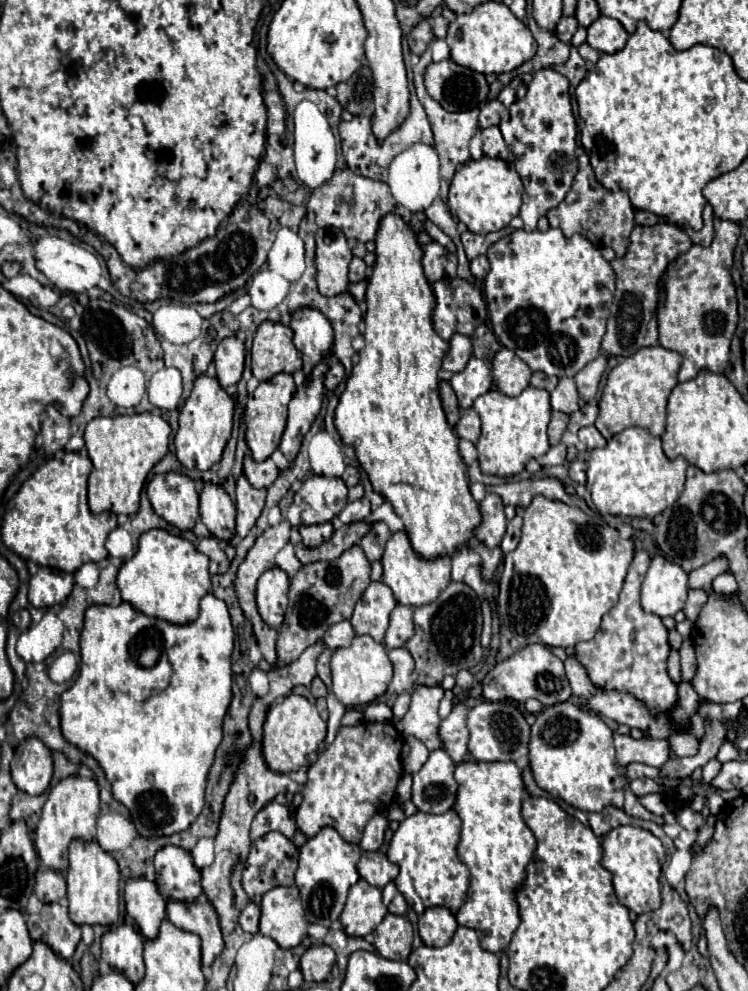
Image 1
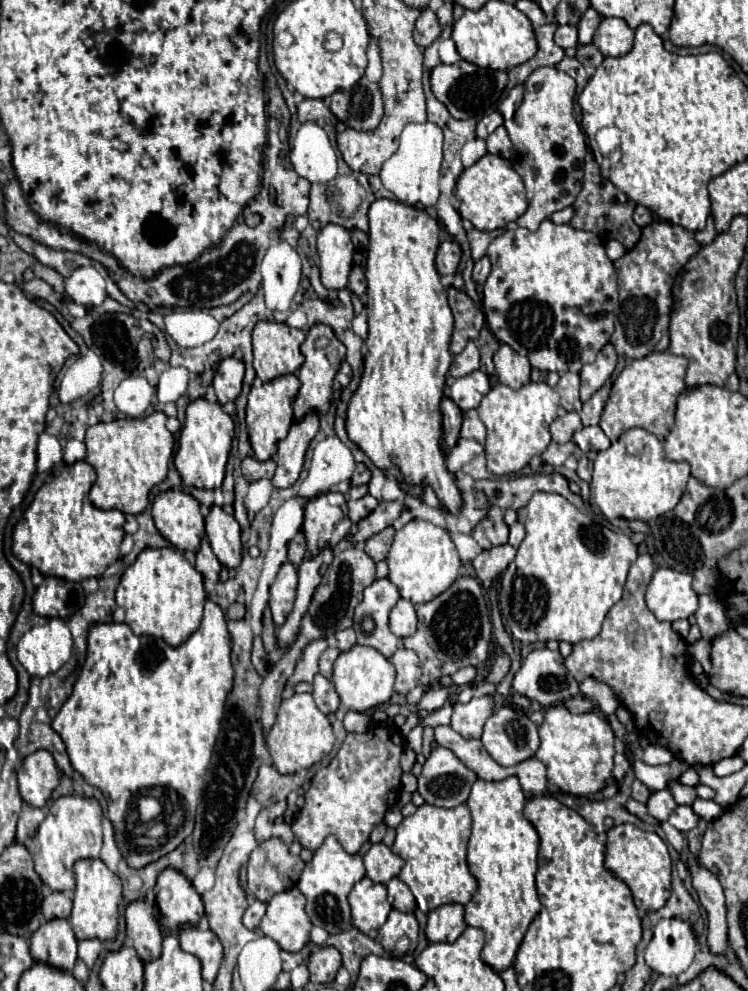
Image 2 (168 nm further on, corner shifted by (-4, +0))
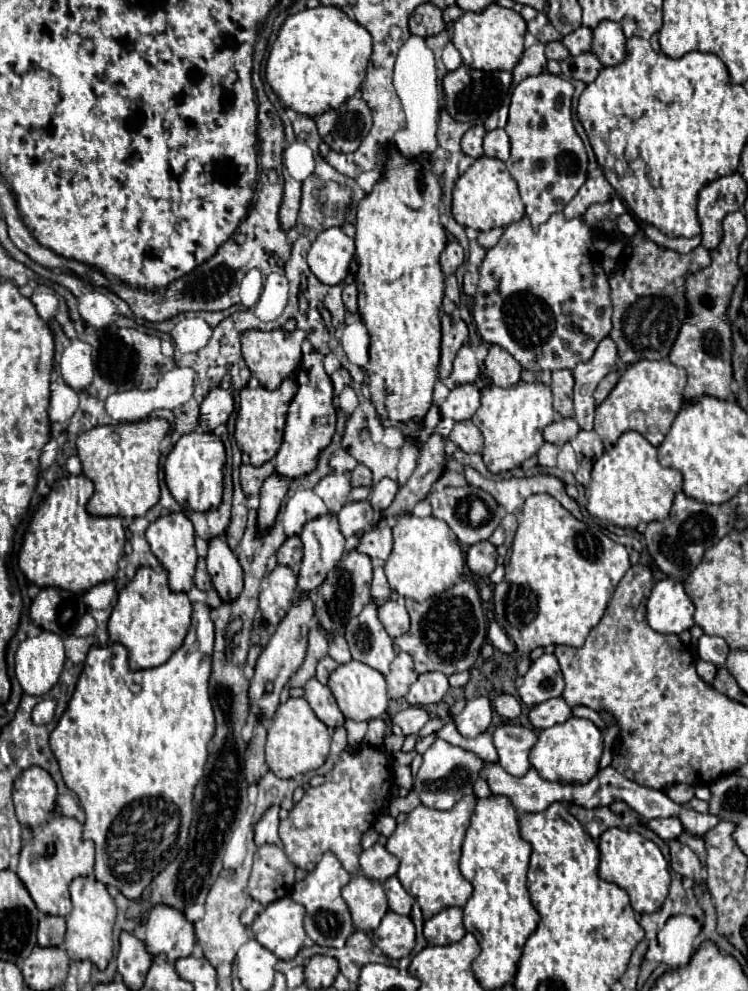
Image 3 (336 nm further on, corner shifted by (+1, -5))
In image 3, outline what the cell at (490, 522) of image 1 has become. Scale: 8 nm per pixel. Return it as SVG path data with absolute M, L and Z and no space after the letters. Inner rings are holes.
M489 541L471 545L467 551L467 565L479 577L489 577L495 569L495 561L497 561L497 549Z

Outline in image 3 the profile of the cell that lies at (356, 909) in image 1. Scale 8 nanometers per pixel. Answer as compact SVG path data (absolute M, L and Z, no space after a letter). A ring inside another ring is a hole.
M365 875L351 877L351 881L343 887L343 899L349 905L355 927L365 933L375 931L387 913L383 883Z

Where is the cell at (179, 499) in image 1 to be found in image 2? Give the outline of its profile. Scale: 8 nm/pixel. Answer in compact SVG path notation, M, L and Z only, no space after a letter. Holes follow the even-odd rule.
M182 490L160 492L152 502L152 518L158 532L180 550L196 550L204 538L200 502Z

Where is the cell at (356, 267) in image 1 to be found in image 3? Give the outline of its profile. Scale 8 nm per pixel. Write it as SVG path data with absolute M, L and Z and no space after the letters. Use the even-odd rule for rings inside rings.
M355 283L345 285L345 289L343 289L343 303L345 303L349 313L357 313L357 287L355 287Z

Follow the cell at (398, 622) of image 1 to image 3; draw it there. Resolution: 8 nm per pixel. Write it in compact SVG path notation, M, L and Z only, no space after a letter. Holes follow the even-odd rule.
M387 601L385 605L381 605L379 621L393 639L409 631L409 613L401 601Z

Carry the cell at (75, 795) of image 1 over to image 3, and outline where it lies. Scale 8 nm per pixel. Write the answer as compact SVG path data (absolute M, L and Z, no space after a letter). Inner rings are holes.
M53 817L39 827L29 843L23 845L17 877L23 881L37 909L45 915L67 917L71 913L69 885L75 877L91 877L95 863L95 843L81 839L83 825L71 817Z

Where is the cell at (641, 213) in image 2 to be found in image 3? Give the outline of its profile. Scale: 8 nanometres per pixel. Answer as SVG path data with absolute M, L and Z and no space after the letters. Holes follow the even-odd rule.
M625 213L625 215L621 215L621 217L617 219L617 229L619 229L623 235L633 237L633 235L637 233L637 223L635 223L635 219L633 219L629 213Z

